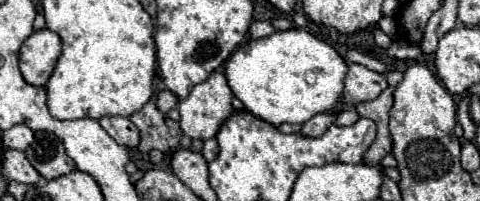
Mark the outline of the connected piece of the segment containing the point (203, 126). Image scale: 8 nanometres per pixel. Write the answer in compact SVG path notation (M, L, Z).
M216 71L204 83L194 85L190 95L178 103L180 127L182 127L184 135L188 135L190 139L212 139L212 137L216 137L222 123L234 113L234 107L230 105L230 101L232 101L232 91L226 83L224 73Z

